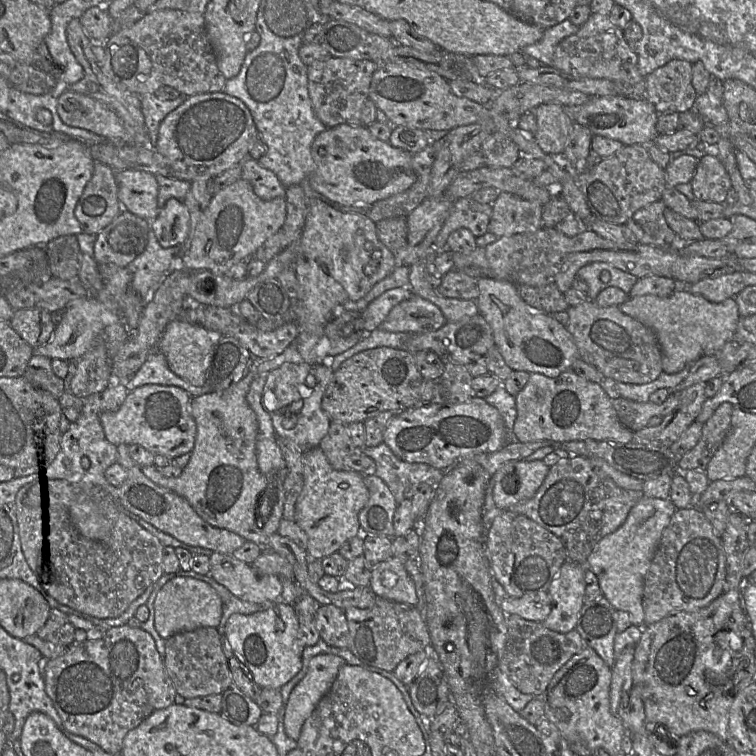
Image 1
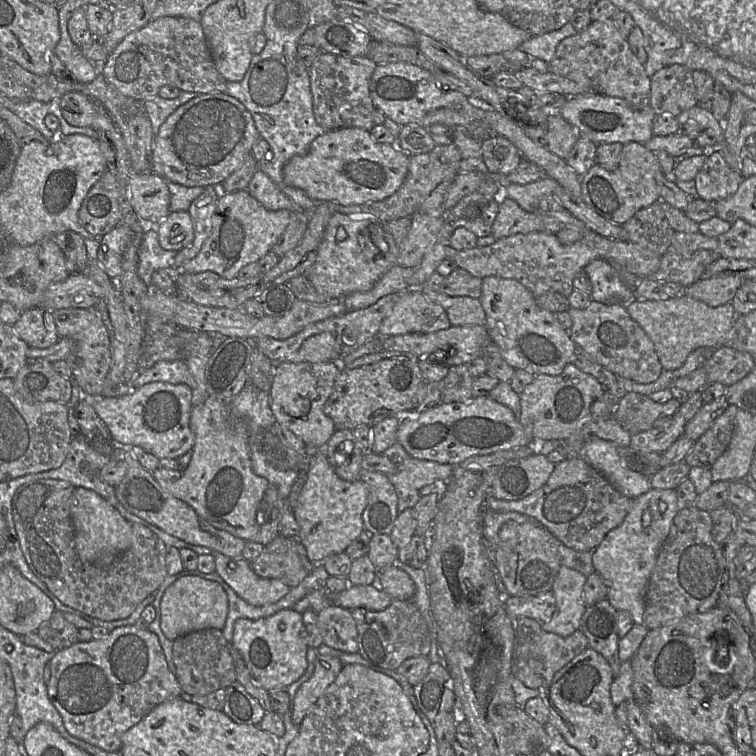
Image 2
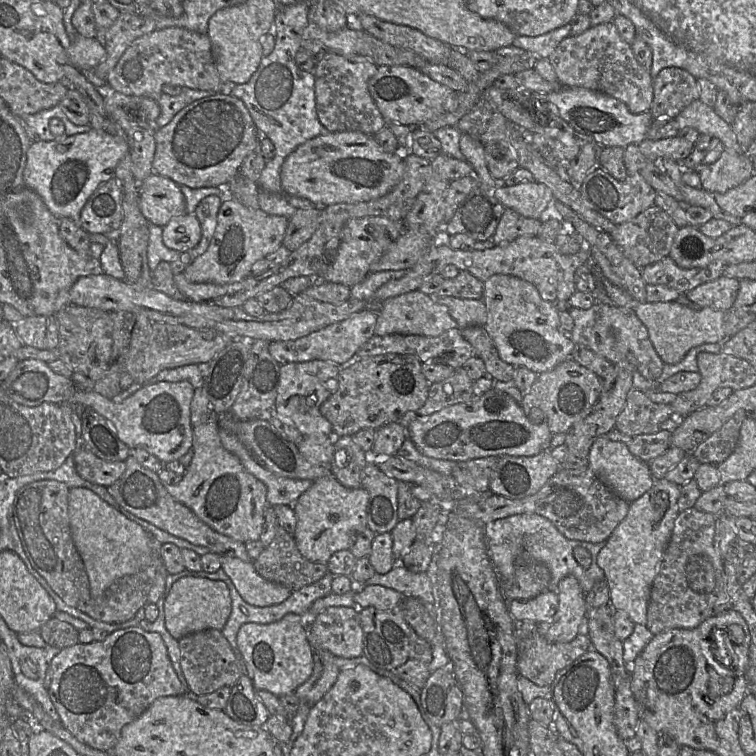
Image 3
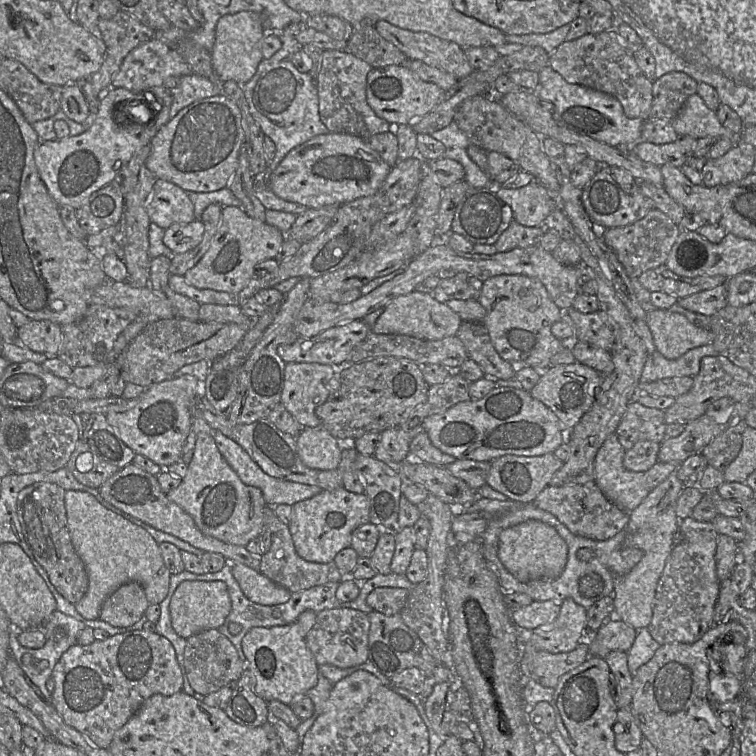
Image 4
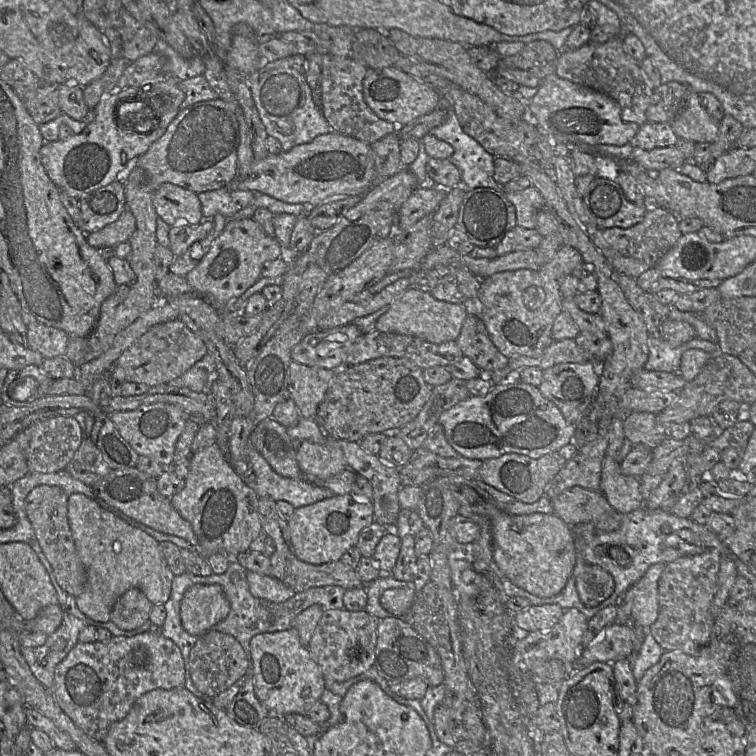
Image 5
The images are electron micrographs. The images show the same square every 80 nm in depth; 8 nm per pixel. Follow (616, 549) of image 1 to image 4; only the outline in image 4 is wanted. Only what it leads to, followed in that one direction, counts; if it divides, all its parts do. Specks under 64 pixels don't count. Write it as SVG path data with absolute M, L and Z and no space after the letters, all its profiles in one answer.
M673 472L629 513L629 521L624 529L627 532L625 541L627 546L641 549L643 557L629 573L615 578L612 597L615 616L635 630L648 628L651 623L657 583L674 547L674 536L680 527L680 518L676 515L676 510L683 488L684 484Z

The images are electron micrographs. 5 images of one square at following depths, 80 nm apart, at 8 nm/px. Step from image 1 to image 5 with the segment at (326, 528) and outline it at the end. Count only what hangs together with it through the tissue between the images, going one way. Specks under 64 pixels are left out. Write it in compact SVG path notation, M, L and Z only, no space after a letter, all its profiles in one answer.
M344 494L296 508L287 524L296 557L309 564L321 565L339 561L347 550L355 546L360 532L373 522L375 521L372 501L360 499L353 494Z

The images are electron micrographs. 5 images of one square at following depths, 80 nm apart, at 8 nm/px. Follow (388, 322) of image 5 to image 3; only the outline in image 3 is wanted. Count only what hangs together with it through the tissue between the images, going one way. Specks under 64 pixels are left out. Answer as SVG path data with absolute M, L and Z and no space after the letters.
M415 290L389 298L382 303L374 334L377 336L401 334L436 337L456 327L457 323L450 316L446 306L434 302L431 295L424 294L420 290Z

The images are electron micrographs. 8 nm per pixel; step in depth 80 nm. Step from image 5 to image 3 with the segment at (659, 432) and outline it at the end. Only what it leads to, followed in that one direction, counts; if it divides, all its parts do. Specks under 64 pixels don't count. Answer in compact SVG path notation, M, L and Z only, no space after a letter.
M633 388L627 395L615 427L631 437L654 434L661 430L660 425L672 414L671 405L655 403L648 398L646 392Z

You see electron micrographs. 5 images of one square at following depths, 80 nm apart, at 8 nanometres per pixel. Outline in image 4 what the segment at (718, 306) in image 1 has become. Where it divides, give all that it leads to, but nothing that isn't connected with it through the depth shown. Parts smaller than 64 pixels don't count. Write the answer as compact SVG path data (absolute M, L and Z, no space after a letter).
M656 308L647 312L645 321L658 352L667 359L677 359L688 350L713 343L713 333L694 325L683 314Z

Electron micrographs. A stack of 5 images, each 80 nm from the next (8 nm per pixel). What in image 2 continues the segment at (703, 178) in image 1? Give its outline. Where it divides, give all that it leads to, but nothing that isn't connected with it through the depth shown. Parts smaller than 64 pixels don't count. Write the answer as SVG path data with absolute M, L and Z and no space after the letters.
M712 149L694 178L697 196L716 202L734 194L744 177L733 170L719 149Z

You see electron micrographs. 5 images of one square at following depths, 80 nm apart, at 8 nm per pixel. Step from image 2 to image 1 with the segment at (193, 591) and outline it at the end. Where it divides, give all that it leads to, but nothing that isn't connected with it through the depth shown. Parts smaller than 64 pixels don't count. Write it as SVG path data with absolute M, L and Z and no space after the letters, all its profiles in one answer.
M176 577L168 581L157 594L154 602L155 628L165 640L174 634L201 627L217 628L222 613L222 600L216 590L208 583L192 577Z

